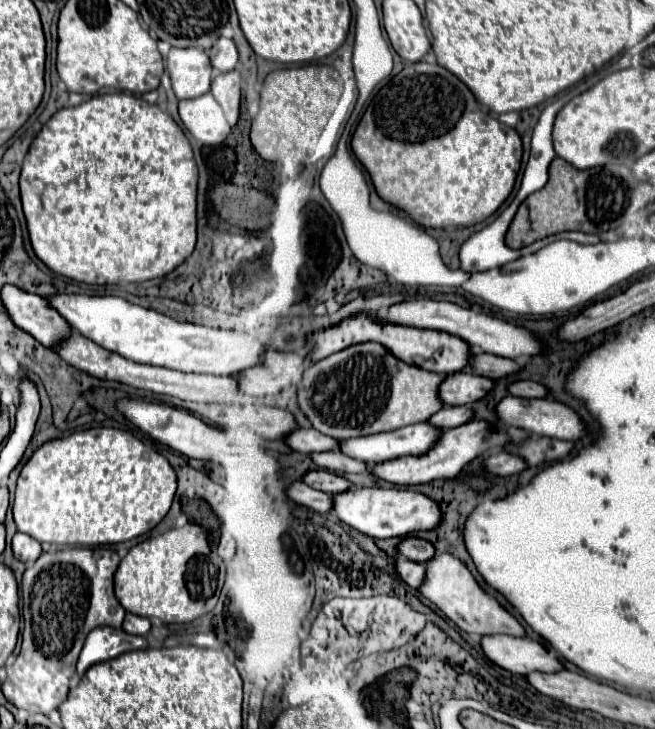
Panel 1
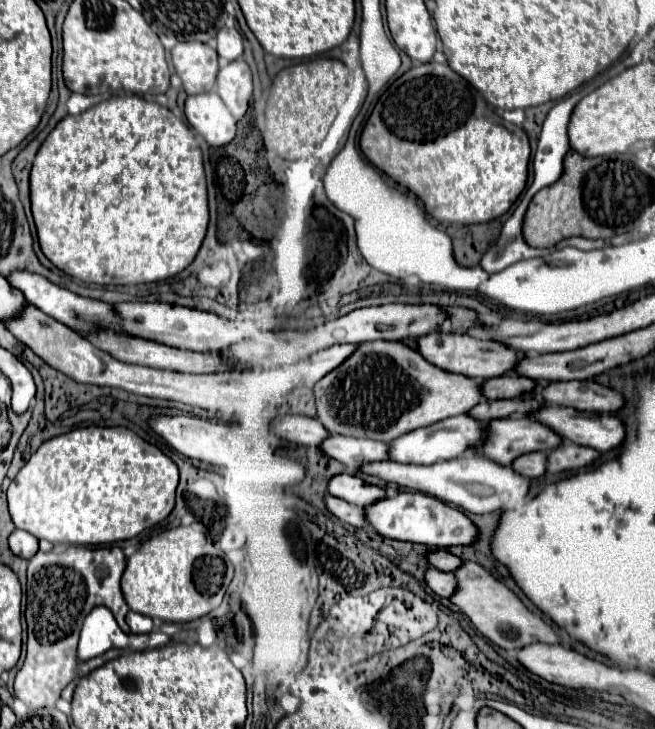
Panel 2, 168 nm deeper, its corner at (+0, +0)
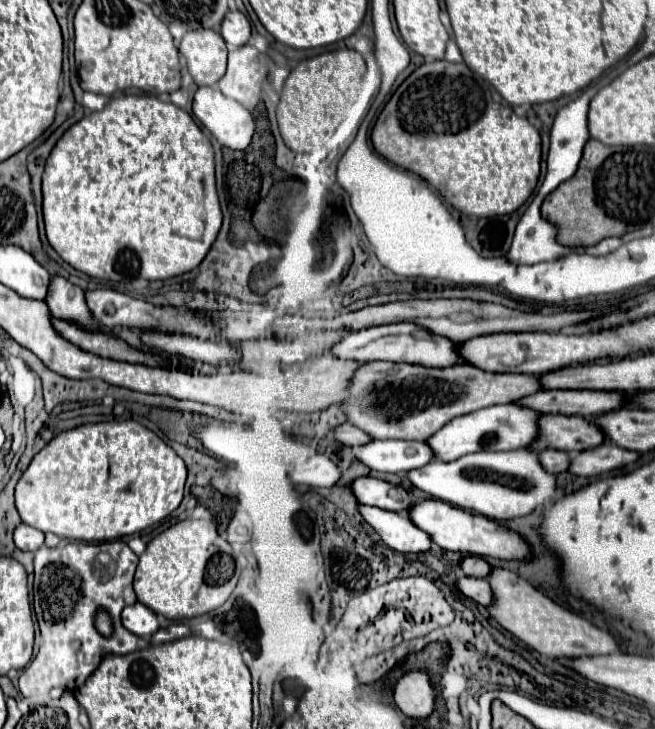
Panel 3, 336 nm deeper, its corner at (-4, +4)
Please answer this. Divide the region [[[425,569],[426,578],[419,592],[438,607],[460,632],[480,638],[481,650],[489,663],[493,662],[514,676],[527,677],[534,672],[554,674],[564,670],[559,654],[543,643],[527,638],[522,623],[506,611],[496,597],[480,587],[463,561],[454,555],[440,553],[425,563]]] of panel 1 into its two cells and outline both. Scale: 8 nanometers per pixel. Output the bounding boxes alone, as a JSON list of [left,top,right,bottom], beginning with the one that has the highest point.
[[419,553,526,639],[480,635,564,676]]

